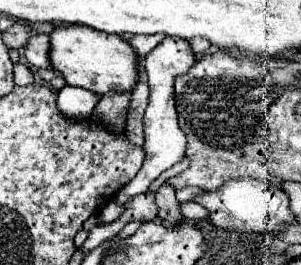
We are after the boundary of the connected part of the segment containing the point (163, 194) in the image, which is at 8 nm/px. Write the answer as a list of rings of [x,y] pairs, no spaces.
[[[161,185],[161,189],[155,193],[155,201],[159,207],[159,219],[167,229],[177,227],[185,217],[181,215],[179,209],[179,201],[175,197],[175,189],[171,189],[171,185]]]

